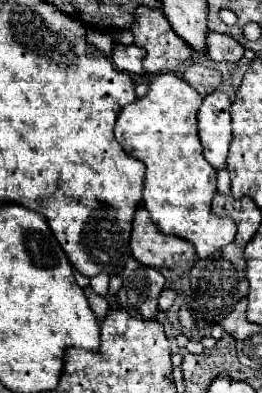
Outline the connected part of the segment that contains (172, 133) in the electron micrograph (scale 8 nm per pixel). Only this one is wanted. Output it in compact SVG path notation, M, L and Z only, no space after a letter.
M174 73L156 75L148 93L128 103L114 125L122 149L146 165L144 207L154 225L166 233L190 241L200 259L224 249L234 241L234 221L214 217L210 203L216 193L216 171L202 157L198 139L198 109L202 95Z

